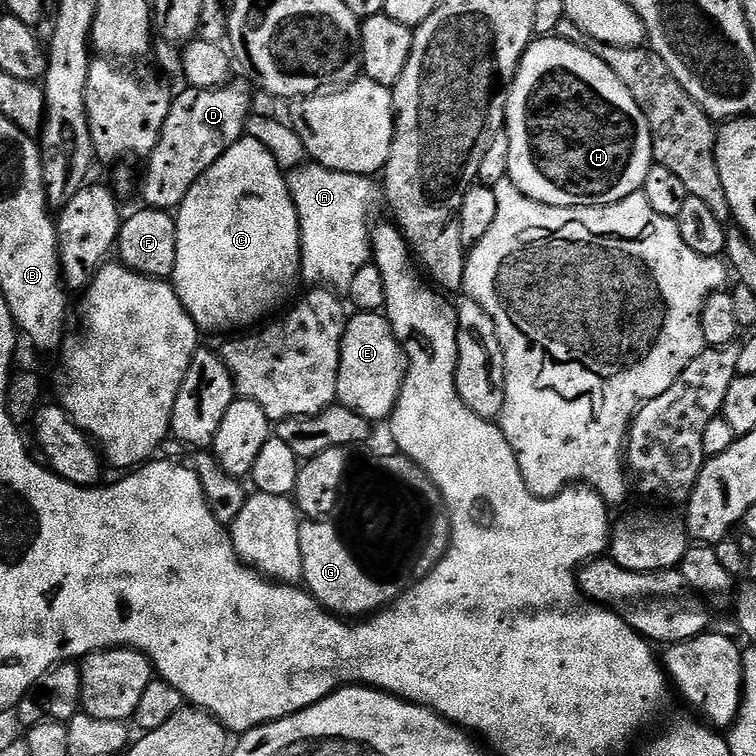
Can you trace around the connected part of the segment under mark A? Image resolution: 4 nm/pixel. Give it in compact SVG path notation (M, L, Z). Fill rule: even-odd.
M305 162L300 167L293 169L287 173L288 189L292 195L292 201L296 207L298 214L298 222L300 223L300 270L303 279L309 280L309 285L323 286L329 290L335 290L337 293L347 293L350 282L354 282L354 274L358 274L358 270L362 270L362 266L366 266L373 259L372 254L372 234L370 231L370 223L368 219L372 216L372 183L373 181L366 176L355 176L349 172L335 172L329 168L323 168L321 164L315 162Z

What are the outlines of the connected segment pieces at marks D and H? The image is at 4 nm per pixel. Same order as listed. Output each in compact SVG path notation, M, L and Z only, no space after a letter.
M231 82L221 88L200 89L185 87L185 92L175 93L170 114L162 126L158 146L146 157L148 169L138 184L140 196L149 208L179 209L186 194L198 178L230 146L245 135L245 124L253 111L254 96L244 84Z
M536 38L526 50L526 54L520 59L519 66L516 67L516 77L512 83L512 88L508 91L508 109L504 111L504 123L509 136L509 156L507 179L512 180L530 198L534 198L543 204L550 206L562 206L563 208L577 208L578 206L606 206L626 198L630 194L641 191L646 182L646 174L650 174L654 163L652 158L652 139L650 138L650 126L646 122L646 114L634 102L630 90L622 86L618 74L602 62L590 50L582 50L582 46L574 46L570 42L559 38Z

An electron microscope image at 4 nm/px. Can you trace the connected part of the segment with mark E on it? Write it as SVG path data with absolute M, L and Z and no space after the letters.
M356 312L347 317L340 347L336 391L336 399L343 407L362 414L370 422L387 421L400 397L405 367L404 347L398 342L387 315Z

